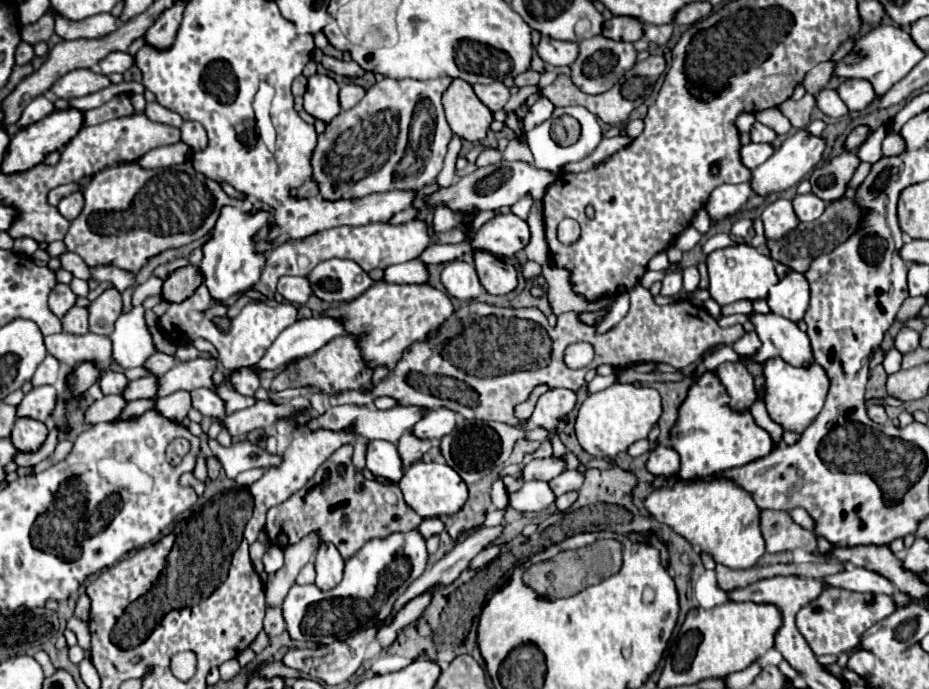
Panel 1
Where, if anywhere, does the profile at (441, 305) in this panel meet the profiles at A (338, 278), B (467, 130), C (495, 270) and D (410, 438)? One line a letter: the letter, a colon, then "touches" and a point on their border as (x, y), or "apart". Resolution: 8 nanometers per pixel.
A: touches (360, 295)
B: apart
C: apart
D: apart

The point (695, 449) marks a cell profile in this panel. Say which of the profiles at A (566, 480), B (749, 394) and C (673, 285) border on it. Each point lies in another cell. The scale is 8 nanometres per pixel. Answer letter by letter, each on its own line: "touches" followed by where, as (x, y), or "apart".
A: apart
B: touches (728, 393)
C: apart

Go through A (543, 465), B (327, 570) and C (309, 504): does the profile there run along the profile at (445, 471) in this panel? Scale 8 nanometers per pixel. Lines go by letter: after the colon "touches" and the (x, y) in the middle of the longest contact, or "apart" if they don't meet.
A: apart
B: apart
C: touches (407, 503)

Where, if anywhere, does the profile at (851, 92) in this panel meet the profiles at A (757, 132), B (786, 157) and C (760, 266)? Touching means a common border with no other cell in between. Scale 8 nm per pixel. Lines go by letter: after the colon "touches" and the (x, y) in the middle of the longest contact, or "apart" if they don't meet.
A: apart
B: apart
C: apart

